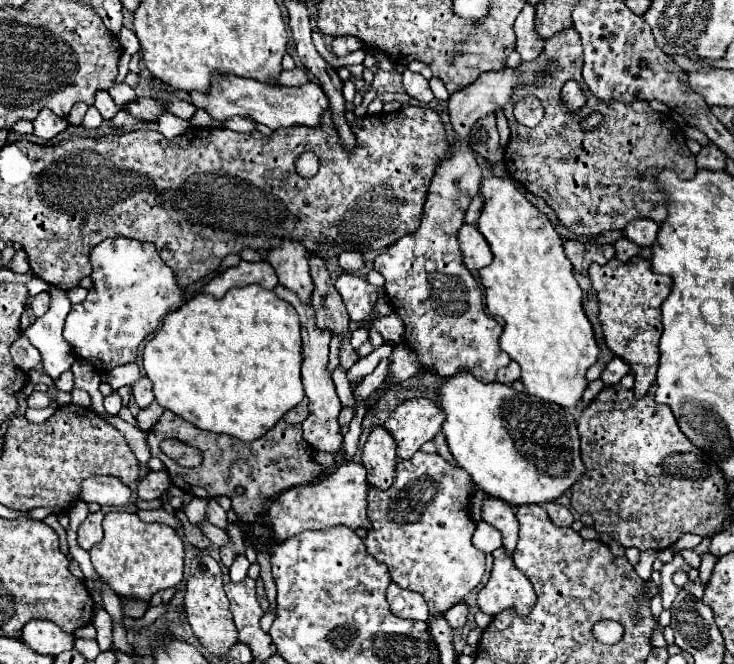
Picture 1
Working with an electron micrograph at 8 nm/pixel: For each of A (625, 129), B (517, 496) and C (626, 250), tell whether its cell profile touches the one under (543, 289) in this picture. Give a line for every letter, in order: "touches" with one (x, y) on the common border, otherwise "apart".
A: touches (515, 181)
B: touches (546, 401)
C: apart

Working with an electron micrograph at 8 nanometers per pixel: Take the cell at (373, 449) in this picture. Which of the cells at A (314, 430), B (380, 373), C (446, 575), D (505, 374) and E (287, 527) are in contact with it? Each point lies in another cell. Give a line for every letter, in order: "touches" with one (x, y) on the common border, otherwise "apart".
A: apart
B: apart
C: touches (392, 481)
D: apart
E: touches (366, 473)

